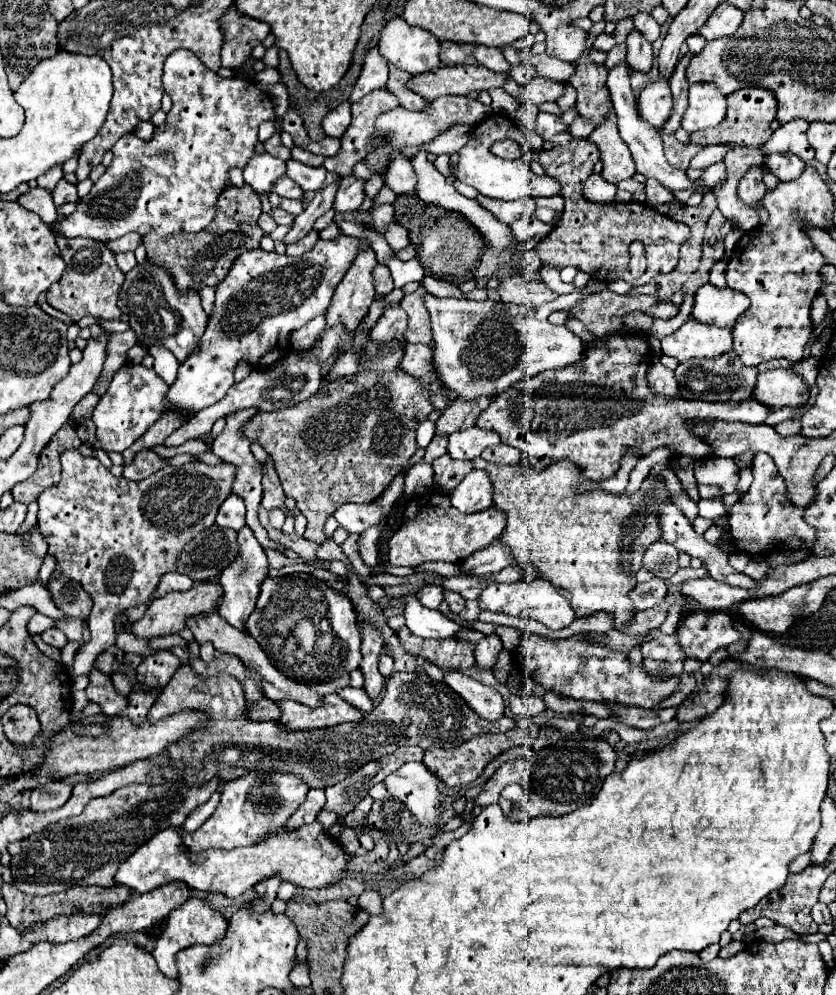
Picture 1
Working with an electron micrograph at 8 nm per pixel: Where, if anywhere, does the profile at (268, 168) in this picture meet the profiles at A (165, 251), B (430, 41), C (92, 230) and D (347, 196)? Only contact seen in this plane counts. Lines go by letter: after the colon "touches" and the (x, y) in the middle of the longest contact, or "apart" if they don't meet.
A: touches (252, 190)
B: apart
C: touches (247, 162)
D: apart

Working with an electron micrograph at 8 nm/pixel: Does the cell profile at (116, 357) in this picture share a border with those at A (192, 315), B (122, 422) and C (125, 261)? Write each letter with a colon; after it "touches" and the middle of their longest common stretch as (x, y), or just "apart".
A: touches (135, 334)
B: touches (112, 378)
C: apart

